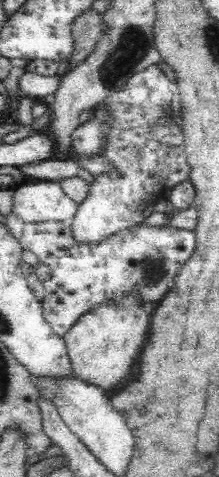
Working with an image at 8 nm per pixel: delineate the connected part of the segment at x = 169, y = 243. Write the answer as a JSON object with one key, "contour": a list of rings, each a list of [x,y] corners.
{"contour":[[[40,221],[39,223],[25,223],[23,226],[22,237],[19,239],[19,242],[23,246],[23,249],[32,252],[32,255],[36,256],[38,262],[43,262],[44,265],[50,270],[52,270],[52,278],[47,281],[44,281],[44,300],[41,302],[42,313],[45,321],[51,326],[51,329],[54,331],[56,336],[59,336],[60,339],[63,338],[64,334],[74,326],[74,324],[80,322],[80,320],[89,313],[104,307],[105,305],[120,305],[128,296],[135,296],[135,298],[142,303],[146,304],[160,304],[163,300],[164,295],[175,286],[175,279],[178,275],[178,272],[184,267],[184,264],[189,260],[194,248],[196,248],[196,235],[193,234],[193,231],[188,230],[178,230],[177,228],[170,227],[157,227],[156,225],[148,225],[148,223],[138,223],[137,225],[130,225],[125,229],[120,229],[118,232],[112,233],[112,236],[100,240],[100,242],[79,242],[75,240],[74,227],[72,227],[72,221]]]}

